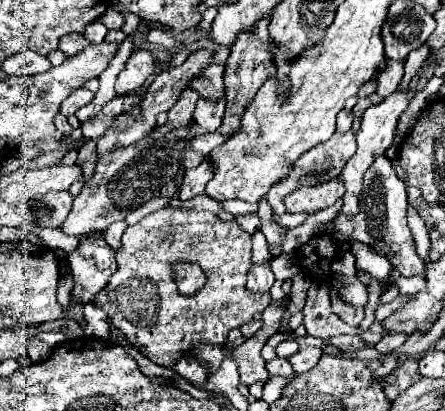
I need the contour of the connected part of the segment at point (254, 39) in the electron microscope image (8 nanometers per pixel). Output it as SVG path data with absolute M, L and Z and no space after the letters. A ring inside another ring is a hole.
M268 20L256 22L256 26L252 30L246 30L244 34L240 34L240 38L236 40L236 46L232 46L228 60L232 60L236 64L236 70L234 70L234 74L230 78L224 78L226 80L226 84L224 84L226 86L226 98L230 100L230 110L224 116L224 122L222 122L220 130L216 130L214 134L204 134L204 136L194 138L188 144L190 148L194 148L194 150L198 150L202 154L208 154L212 148L224 144L224 140L228 140L232 134L236 134L240 130L240 126L242 126L240 124L242 114L250 106L250 102L256 96L256 92L260 90L260 86L268 78L272 78L276 74L276 68L272 66L272 58L268 58L268 46L270 46L270 42L268 42L268 24L270 24Z

